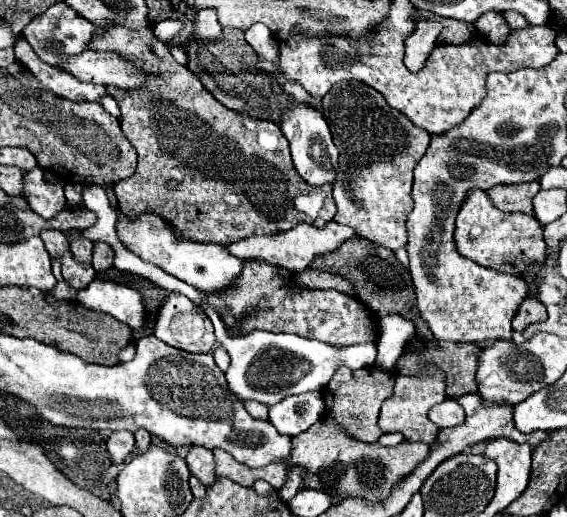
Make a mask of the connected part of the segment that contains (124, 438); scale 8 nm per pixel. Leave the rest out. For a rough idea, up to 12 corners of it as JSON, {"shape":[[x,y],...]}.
{"shape":[[129,430],[111,432],[105,448],[121,464],[135,448]]}

